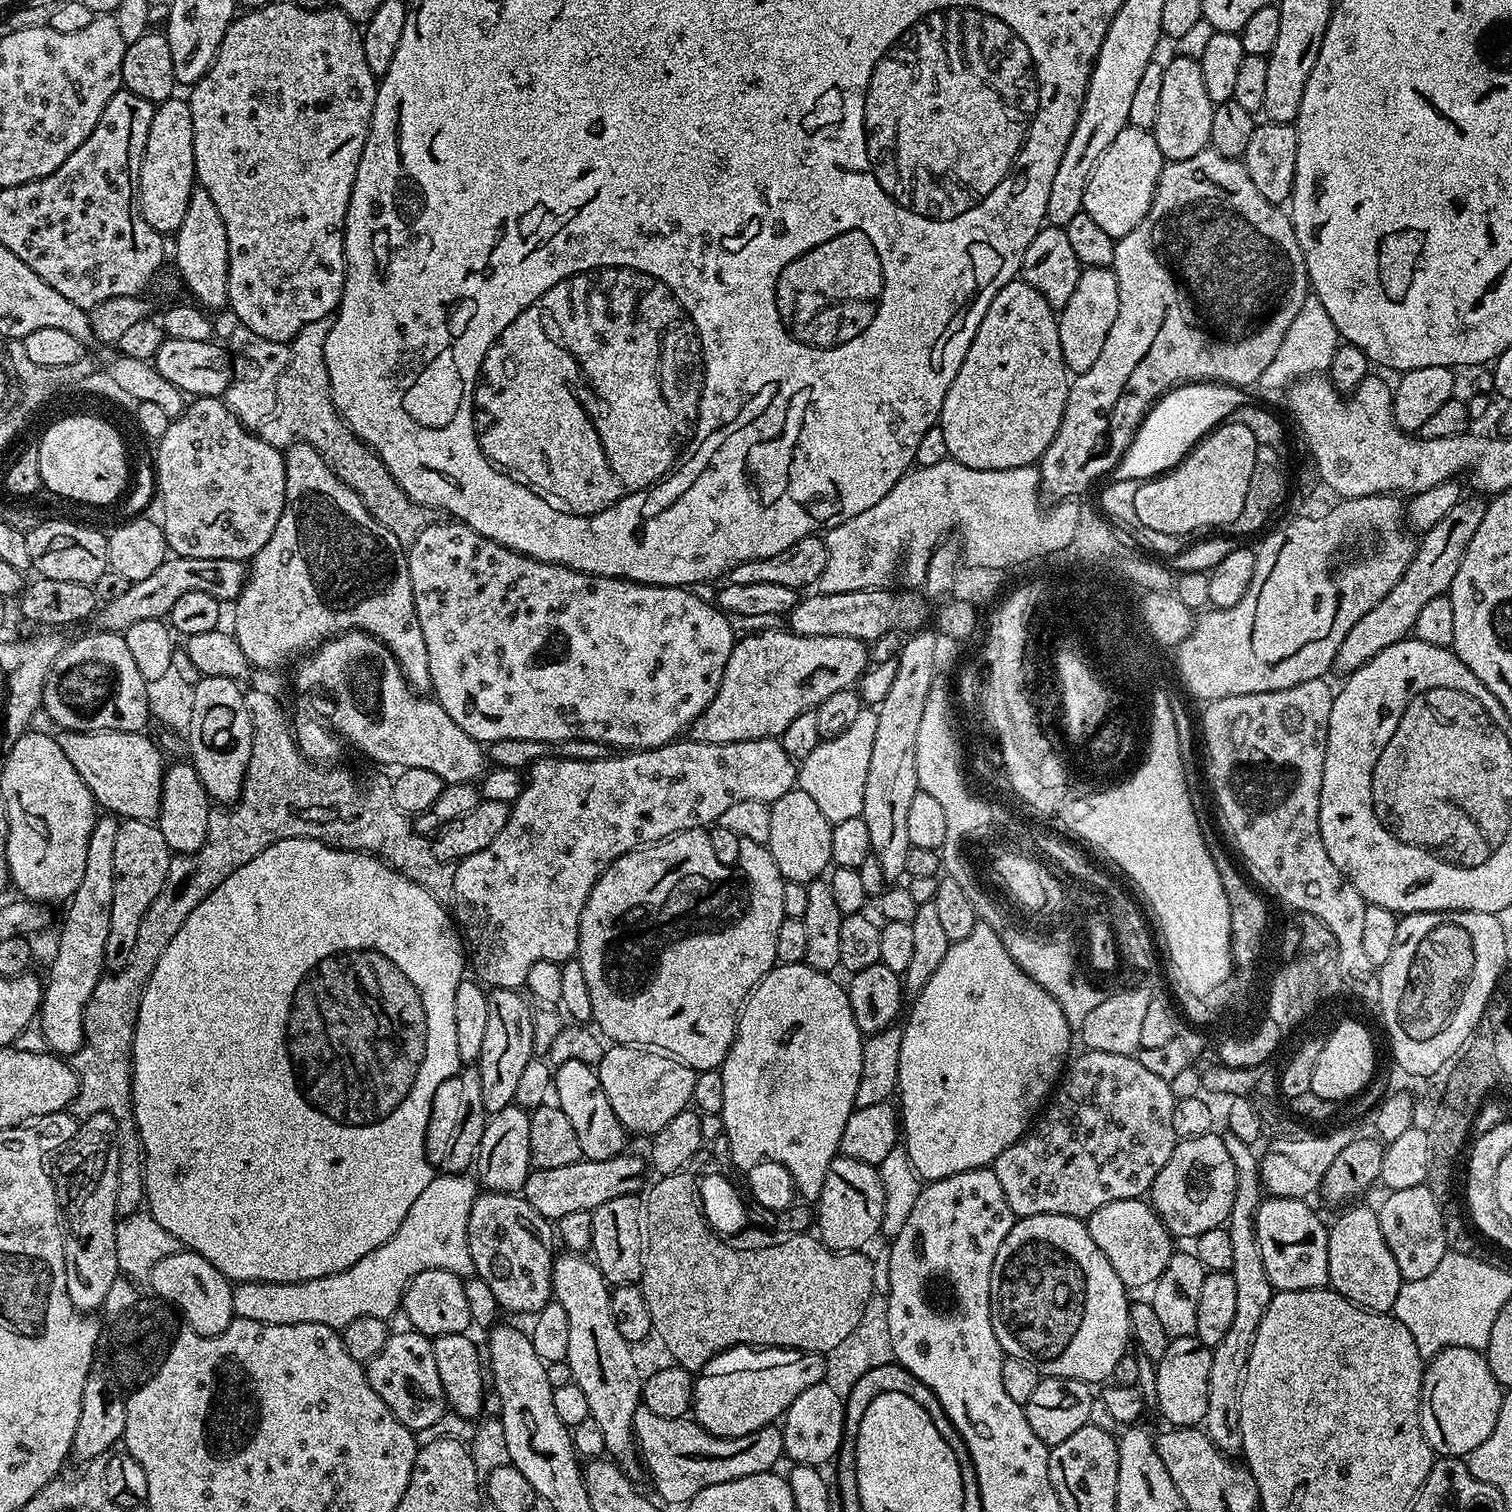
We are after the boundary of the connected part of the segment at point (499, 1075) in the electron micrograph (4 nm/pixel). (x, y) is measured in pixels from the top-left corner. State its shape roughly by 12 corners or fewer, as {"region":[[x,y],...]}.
{"region":[[493,988],[478,1067],[485,1113],[514,1103],[534,1058],[533,1009]]}

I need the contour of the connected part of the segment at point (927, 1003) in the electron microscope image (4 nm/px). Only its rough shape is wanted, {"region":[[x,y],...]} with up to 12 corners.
{"region":[[982,923],[915,993],[902,1144],[931,1182],[1028,1131],[1073,1051]]}

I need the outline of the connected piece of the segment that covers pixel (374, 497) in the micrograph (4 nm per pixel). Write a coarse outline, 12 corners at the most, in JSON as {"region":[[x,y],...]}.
{"region":[[331,319],[288,344],[267,444],[319,450],[407,546],[441,508],[411,500],[332,401]]}

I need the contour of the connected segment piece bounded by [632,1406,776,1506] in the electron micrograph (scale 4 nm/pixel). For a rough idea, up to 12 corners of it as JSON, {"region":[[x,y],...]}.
{"region":[[643,1406],[632,1434],[665,1505],[769,1471],[772,1452]]}

